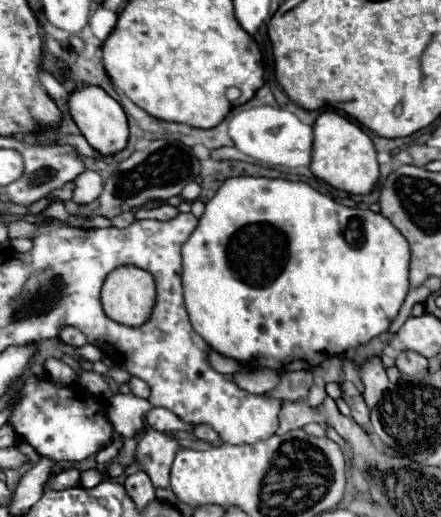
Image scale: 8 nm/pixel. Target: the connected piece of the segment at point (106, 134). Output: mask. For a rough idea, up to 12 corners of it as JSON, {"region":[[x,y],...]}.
{"region":[[98,86],[70,94],[70,114],[100,156],[128,144],[122,106]]}

